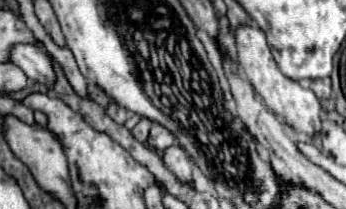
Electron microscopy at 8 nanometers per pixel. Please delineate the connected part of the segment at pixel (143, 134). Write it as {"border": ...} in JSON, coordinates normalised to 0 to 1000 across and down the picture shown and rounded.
{"border":[[[408,569],[408,579],[379,617],[379,636],[384,636],[384,656],[390,656],[396,675],[419,684],[425,656],[431,656],[431,617],[436,617],[436,579],[431,579],[431,569]]]}

